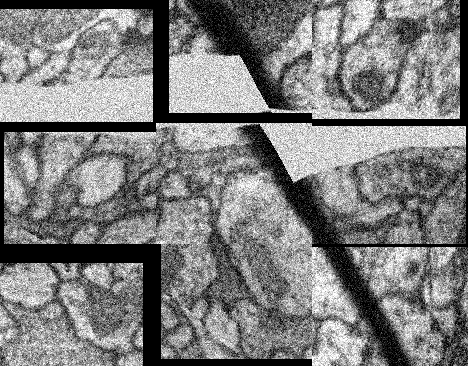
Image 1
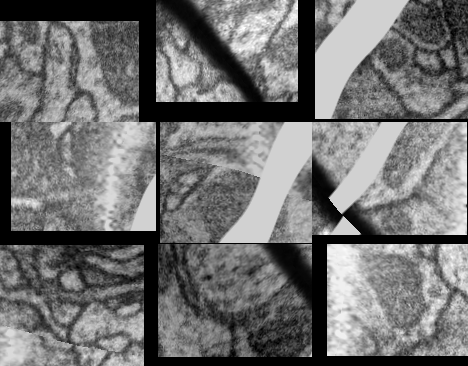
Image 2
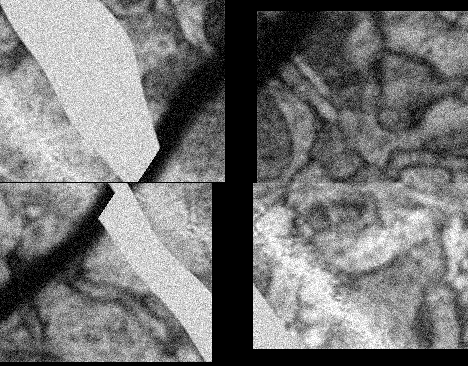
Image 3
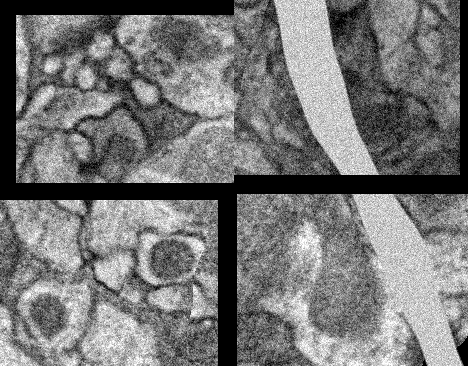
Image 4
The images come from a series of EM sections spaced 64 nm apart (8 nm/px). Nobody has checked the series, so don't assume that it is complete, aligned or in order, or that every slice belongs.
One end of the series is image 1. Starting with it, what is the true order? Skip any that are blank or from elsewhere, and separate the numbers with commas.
1, 2, 4, 3

